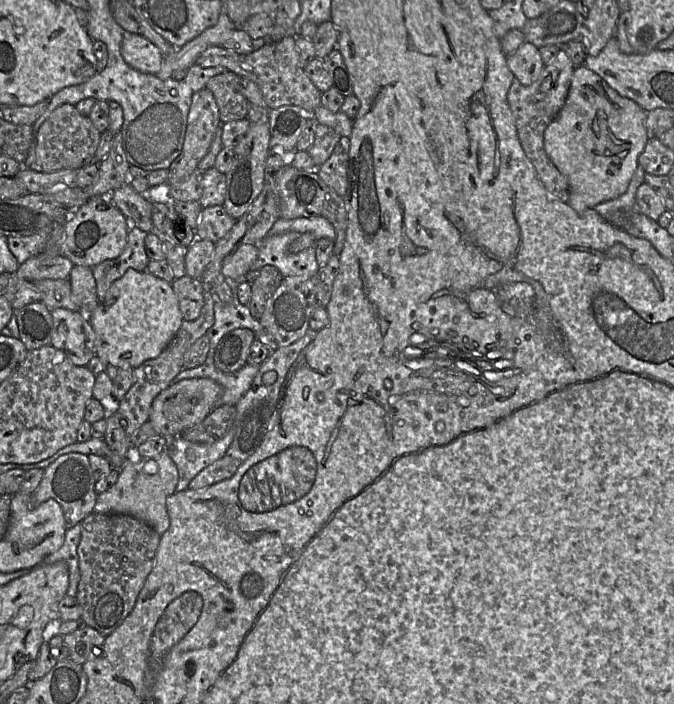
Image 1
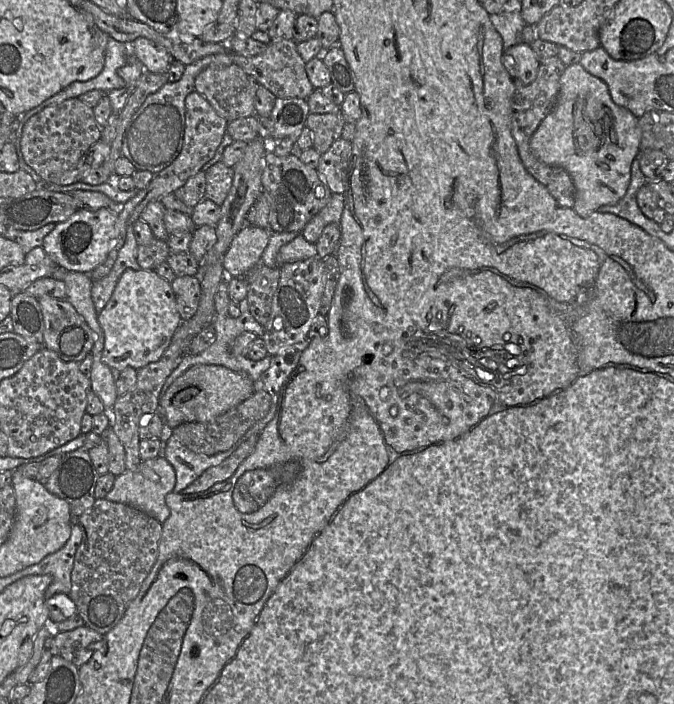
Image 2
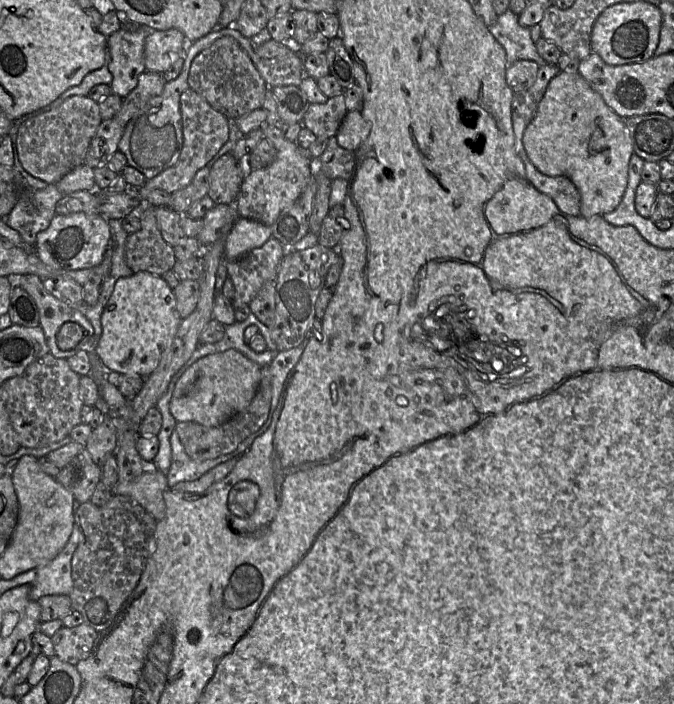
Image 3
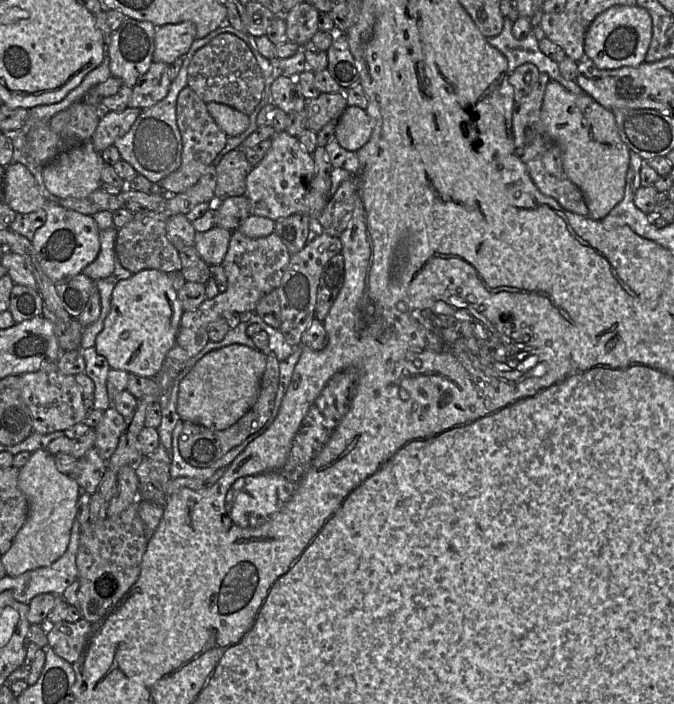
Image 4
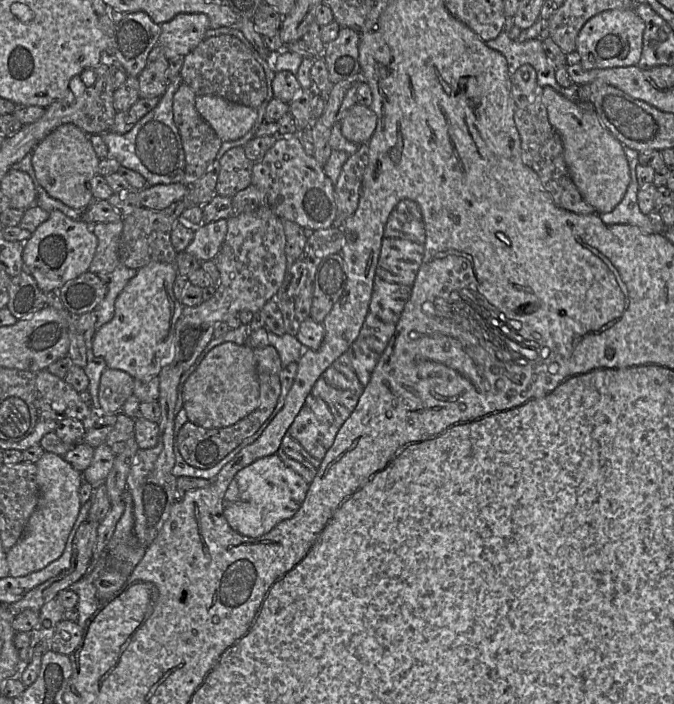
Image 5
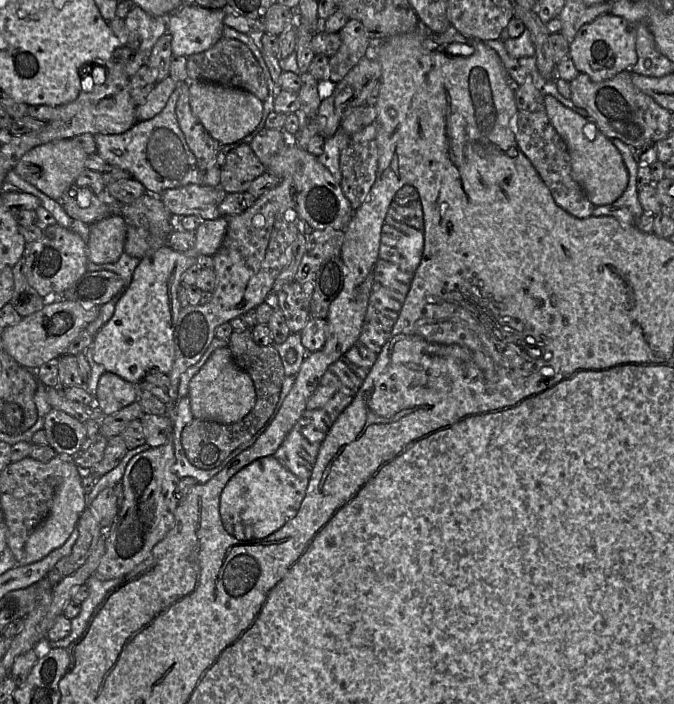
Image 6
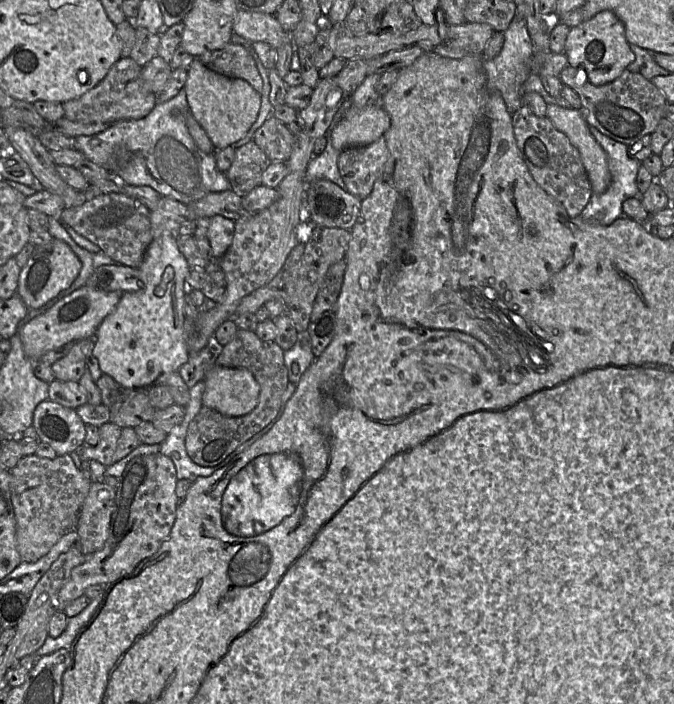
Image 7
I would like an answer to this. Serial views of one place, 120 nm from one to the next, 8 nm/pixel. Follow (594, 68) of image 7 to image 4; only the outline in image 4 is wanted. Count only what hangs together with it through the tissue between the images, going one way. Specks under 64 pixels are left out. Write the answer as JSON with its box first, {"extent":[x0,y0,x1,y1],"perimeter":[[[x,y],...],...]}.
{"extent":[584,5,652,69],"perimeter":[[[616,5],[593,20],[585,36],[584,53],[598,69],[636,67],[645,62],[651,38],[652,19],[646,9],[637,5]]]}

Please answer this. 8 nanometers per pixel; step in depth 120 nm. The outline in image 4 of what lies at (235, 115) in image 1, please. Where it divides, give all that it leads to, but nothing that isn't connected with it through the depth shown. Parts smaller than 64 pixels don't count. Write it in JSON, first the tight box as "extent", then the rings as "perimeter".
{"extent":[187,33,265,116],"perimeter":[[[222,33],[192,56],[188,67],[187,86],[205,103],[225,104],[249,116],[262,99],[265,79],[245,42],[233,34]]]}

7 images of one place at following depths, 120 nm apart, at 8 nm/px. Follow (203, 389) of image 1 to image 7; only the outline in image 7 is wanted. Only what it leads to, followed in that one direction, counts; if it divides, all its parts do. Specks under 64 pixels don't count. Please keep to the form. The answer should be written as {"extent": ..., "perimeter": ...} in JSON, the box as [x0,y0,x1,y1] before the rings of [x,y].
{"extent":[203,365,260,416],"perimeter":[[[214,365],[205,375],[204,383],[203,406],[225,416],[246,415],[258,403],[260,386],[245,368]]]}

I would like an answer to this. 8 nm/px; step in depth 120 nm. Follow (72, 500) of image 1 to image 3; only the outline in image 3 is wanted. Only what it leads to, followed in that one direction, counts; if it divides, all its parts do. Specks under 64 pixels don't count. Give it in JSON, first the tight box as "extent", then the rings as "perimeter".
{"extent":[55,448,101,504],"perimeter":[[[84,448],[60,469],[55,480],[72,493],[77,504],[81,504],[90,501],[96,485],[101,481],[101,471]]]}

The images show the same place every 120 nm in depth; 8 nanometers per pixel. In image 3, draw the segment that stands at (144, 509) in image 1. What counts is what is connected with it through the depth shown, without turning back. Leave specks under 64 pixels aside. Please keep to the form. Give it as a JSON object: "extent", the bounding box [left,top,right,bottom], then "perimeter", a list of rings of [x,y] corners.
{"extent":[113,463,169,521],"perimeter":[[[153,463],[147,465],[138,478],[129,482],[117,482],[113,493],[134,498],[154,519],[160,521],[166,514],[163,494],[169,488],[167,475],[155,468]]]}

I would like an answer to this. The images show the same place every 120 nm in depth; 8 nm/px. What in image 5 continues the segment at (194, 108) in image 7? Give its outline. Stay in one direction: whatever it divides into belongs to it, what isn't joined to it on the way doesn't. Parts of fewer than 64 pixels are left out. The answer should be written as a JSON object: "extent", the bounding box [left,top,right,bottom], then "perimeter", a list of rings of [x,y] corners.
{"extent":[195,96,258,142],"perimeter":[[[196,96],[195,106],[223,142],[242,138],[257,119],[258,109],[233,103],[218,96]]]}

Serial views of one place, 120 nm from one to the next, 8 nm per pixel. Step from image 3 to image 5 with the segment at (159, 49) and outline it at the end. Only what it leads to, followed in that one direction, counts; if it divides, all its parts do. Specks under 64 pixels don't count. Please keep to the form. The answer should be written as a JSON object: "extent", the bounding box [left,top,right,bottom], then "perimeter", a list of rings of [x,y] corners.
{"extent":[158,13,210,61],"perimeter":[[[180,13],[173,19],[161,25],[158,45],[163,49],[165,57],[170,61],[175,57],[185,57],[204,39],[210,29],[210,21],[203,13]]]}

